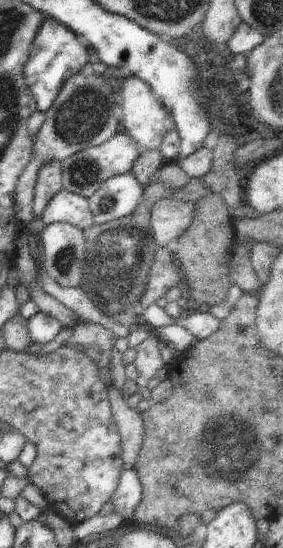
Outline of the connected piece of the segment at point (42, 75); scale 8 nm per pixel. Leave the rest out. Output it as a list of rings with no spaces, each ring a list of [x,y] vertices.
[[[45,16],[45,21],[43,21],[43,25],[37,31],[37,35],[32,43],[30,56],[23,69],[25,85],[29,87],[31,95],[35,97],[37,111],[47,112],[53,105],[57,95],[59,95],[63,83],[69,77],[77,75],[89,63],[89,54],[86,48],[79,43],[76,33],[71,31],[69,27],[65,27],[63,23]]]

